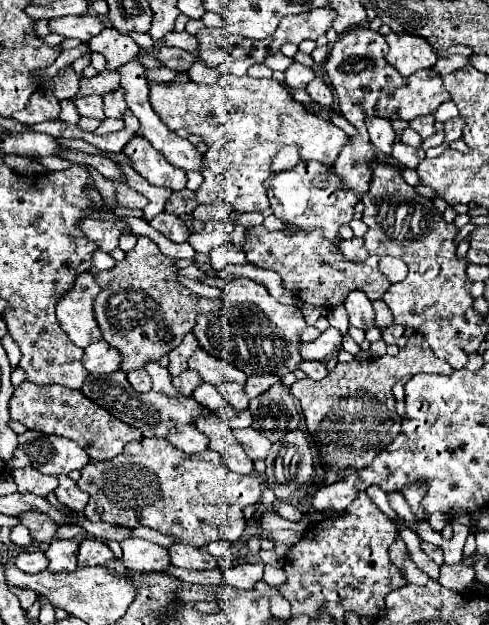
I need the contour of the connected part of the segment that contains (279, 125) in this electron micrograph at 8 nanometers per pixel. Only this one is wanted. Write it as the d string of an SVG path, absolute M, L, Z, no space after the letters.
M229 74L229 80L221 78L213 86L195 84L195 82L173 84L173 86L151 82L149 86L151 86L151 106L159 114L159 118L171 130L187 128L191 134L201 136L203 142L208 146L208 150L203 154L204 167L201 170L205 182L197 190L199 204L227 200L235 206L237 212L255 212L255 210L263 212L267 208L265 180L271 174L271 160L279 148L283 148L287 144L297 144L301 148L301 160L319 160L319 162L331 166L337 160L341 148L345 146L345 140L349 140L349 136L343 130L339 130L337 126L333 126L329 120L323 120L323 118L307 112L305 106L295 102L291 98L291 94L287 92L287 88L273 78L257 80L257 78L249 78L249 76L237 78L237 76Z

